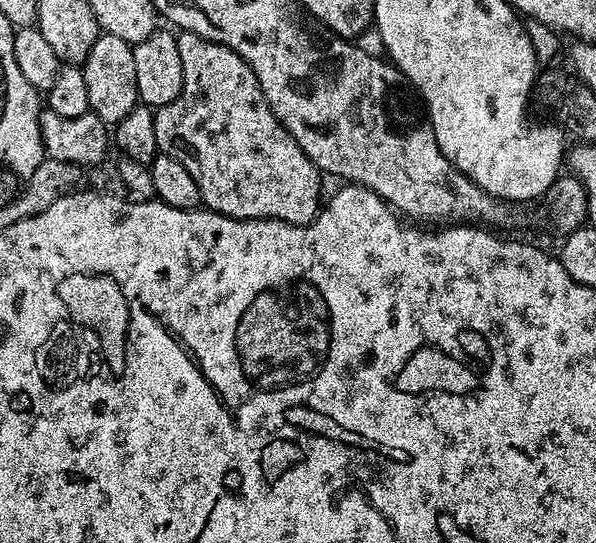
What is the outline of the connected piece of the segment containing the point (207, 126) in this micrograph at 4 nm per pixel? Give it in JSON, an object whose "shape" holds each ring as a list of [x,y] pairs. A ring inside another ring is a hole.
{"shape":[[[181,32],[177,36],[179,59],[183,62],[183,90],[175,102],[156,109],[155,142],[158,153],[175,158],[199,186],[201,204],[210,212],[232,216],[235,220],[282,220],[284,224],[304,226],[317,217],[323,204],[323,174],[303,154],[299,142],[275,118],[263,90],[247,62],[222,44]]]}

